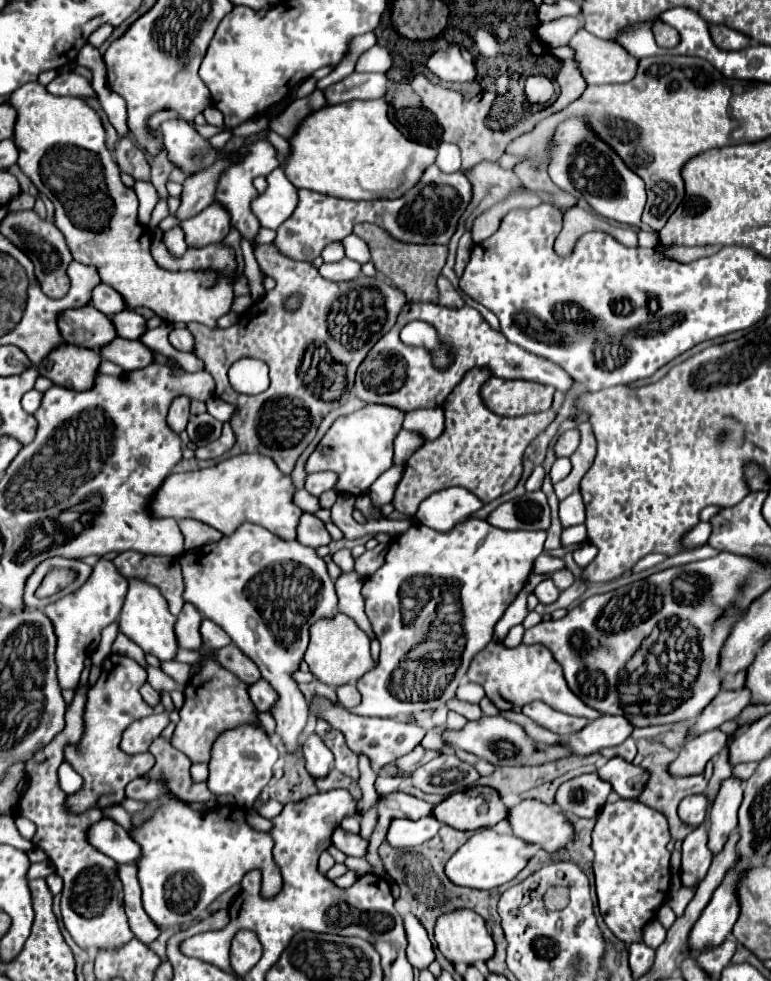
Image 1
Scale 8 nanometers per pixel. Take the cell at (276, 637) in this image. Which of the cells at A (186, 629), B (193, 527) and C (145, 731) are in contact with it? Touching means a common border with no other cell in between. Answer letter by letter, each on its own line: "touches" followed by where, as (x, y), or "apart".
A: touches (195, 608)
B: touches (205, 544)
C: apart

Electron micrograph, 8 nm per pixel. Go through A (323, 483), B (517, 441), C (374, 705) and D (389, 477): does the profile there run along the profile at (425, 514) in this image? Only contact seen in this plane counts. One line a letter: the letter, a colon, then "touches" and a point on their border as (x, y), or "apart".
A: apart
B: touches (446, 488)
C: touches (441, 530)
D: apart

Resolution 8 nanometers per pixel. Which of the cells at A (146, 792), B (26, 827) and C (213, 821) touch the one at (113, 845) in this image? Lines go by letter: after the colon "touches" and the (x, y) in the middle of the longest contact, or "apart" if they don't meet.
A: apart
B: apart
C: touches (137, 844)

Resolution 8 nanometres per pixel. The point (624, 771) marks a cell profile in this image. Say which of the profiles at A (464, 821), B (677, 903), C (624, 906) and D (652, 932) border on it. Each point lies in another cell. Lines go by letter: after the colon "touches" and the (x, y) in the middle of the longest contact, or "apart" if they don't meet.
A: apart
B: apart
C: touches (628, 798)
D: apart

